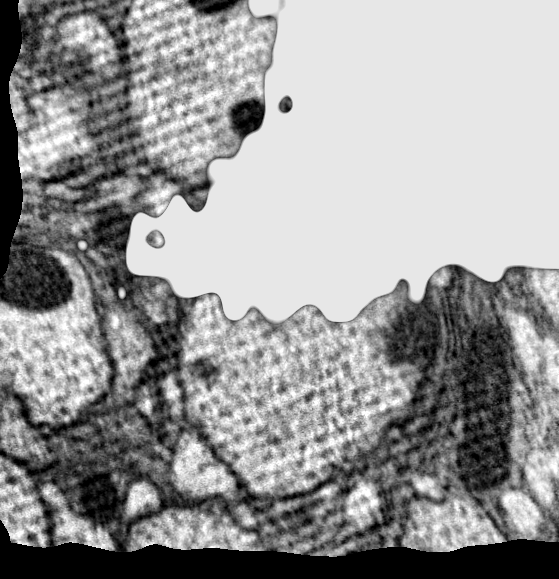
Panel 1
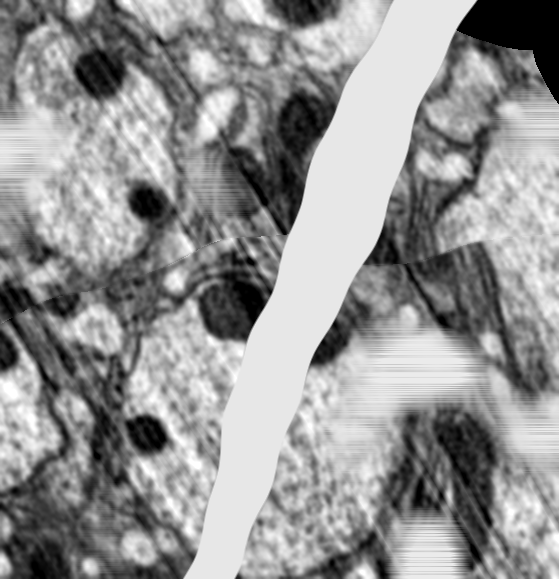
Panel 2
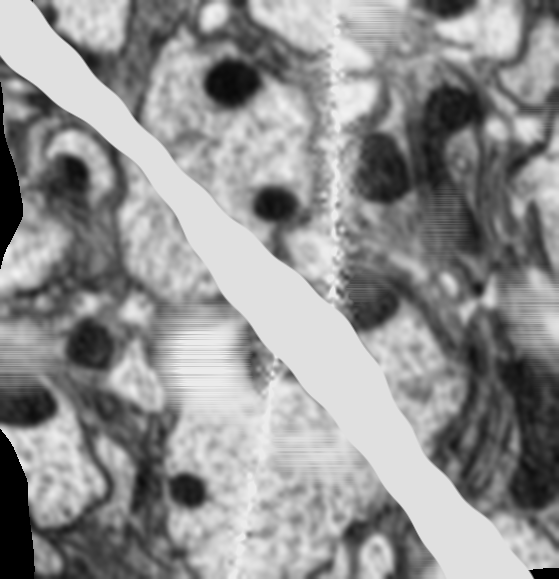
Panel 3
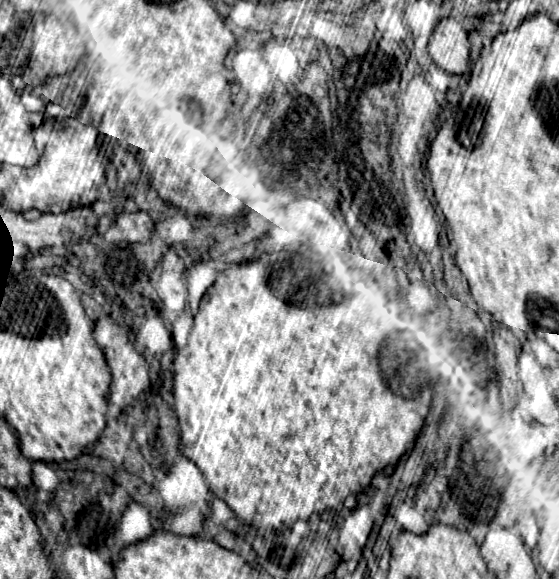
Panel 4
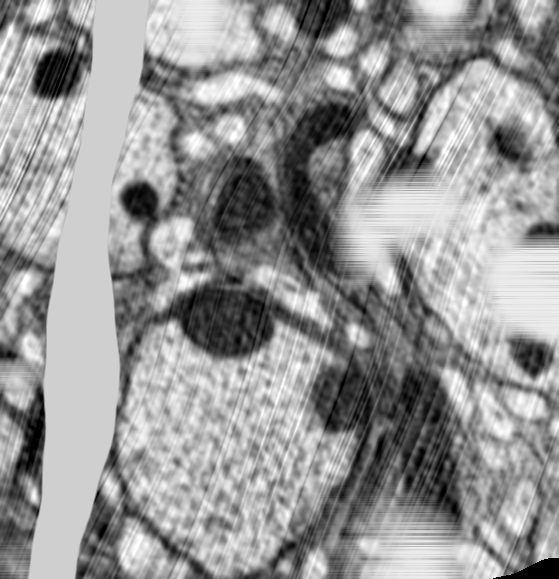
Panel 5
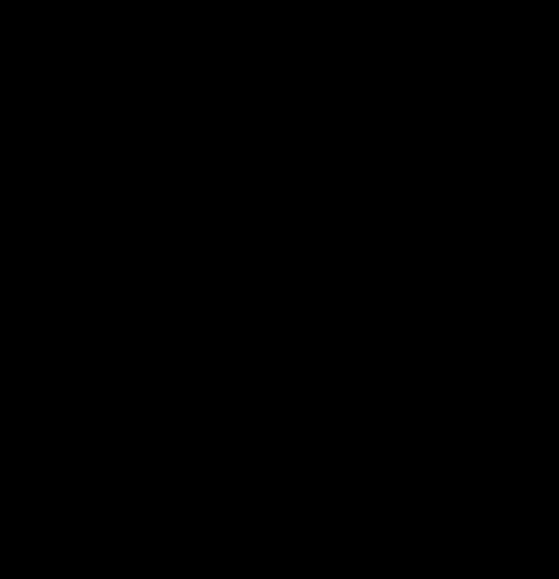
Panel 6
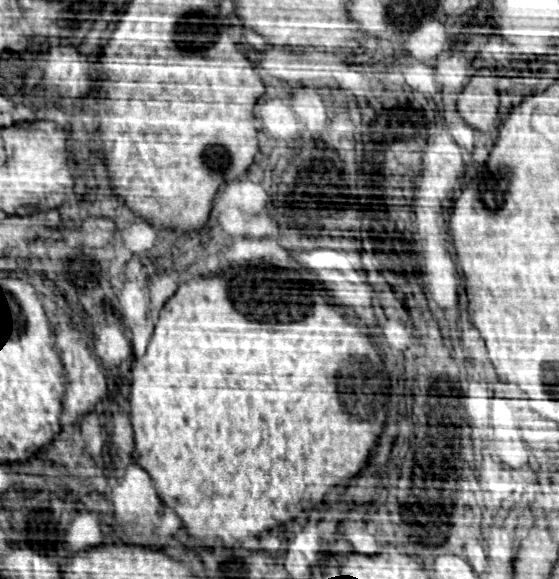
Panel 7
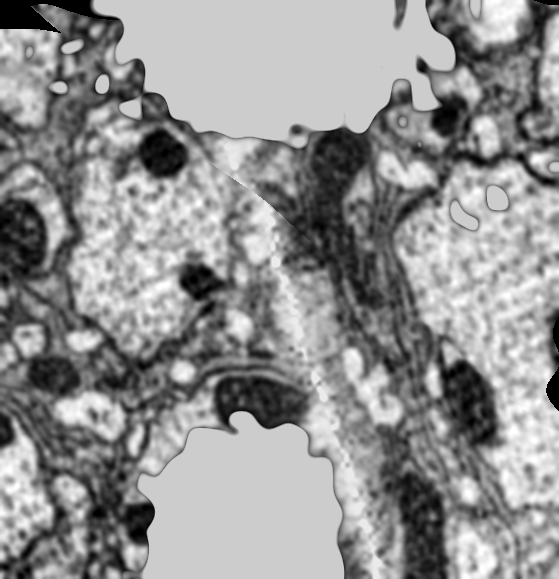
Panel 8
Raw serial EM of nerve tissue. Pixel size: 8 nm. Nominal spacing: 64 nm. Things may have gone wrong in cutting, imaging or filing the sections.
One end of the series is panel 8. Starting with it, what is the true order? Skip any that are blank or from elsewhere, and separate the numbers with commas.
8, 2, 3, 1, 5, 7, 4

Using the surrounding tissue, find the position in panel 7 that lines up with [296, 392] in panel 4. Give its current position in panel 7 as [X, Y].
[252, 405]

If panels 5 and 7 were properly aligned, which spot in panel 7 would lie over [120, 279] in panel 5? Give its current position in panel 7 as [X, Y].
[175, 233]

